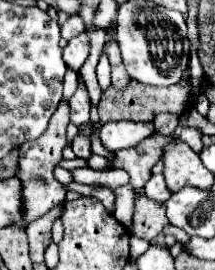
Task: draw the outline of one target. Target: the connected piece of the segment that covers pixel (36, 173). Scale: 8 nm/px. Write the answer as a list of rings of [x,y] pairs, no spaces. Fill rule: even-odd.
[[[67,99],[61,101],[57,111],[53,113],[49,127],[41,137],[35,141],[27,141],[19,147],[19,171],[17,177],[23,181],[23,205],[25,205],[25,217],[23,221],[29,223],[41,215],[45,215],[49,209],[57,207],[65,201],[65,185],[61,185],[53,177],[53,167],[63,159],[63,147],[67,145],[67,125],[69,125],[69,105]]]

